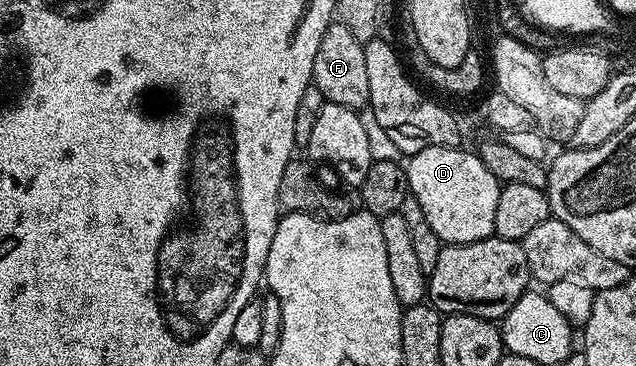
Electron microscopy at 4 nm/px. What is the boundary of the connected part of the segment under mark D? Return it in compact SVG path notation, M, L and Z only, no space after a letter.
M443 144L428 146L413 153L409 157L410 164L405 165L409 195L420 202L420 210L424 210L428 226L436 230L443 245L471 244L494 235L500 182L492 170L480 162L478 155L464 149L462 146L446 148Z

